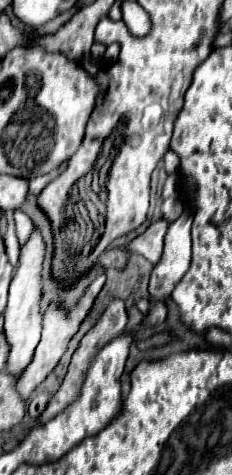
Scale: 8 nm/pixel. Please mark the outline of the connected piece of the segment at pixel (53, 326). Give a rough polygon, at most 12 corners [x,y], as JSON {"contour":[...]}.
{"contour":[[105,274],[89,284],[71,312],[51,306],[43,336],[17,390],[23,398],[59,364],[77,334]]}

